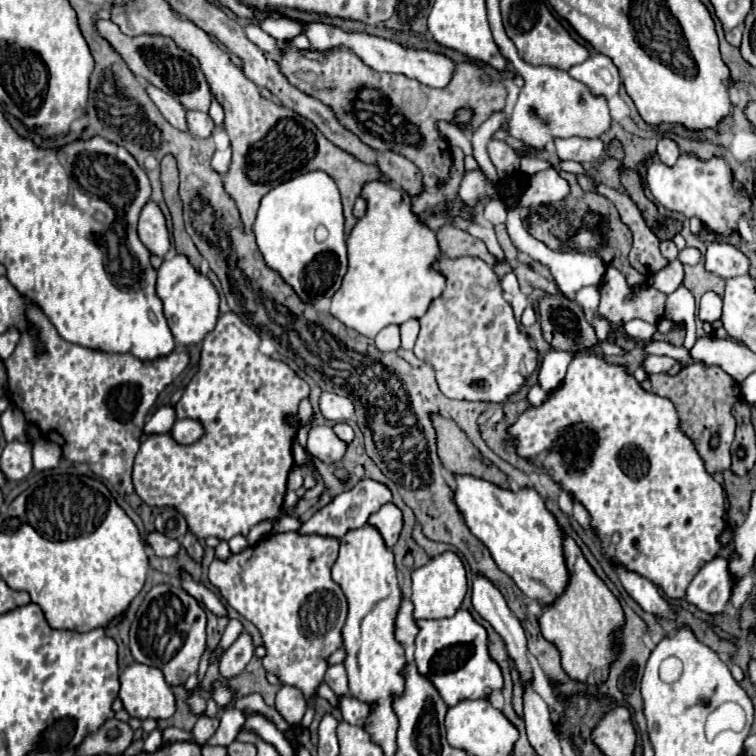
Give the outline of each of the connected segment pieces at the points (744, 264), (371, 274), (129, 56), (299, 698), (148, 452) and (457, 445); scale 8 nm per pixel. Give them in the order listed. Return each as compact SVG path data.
M716 241L708 243L708 251L704 259L706 259L706 269L722 279L746 275L750 265L748 257L738 247L728 243L716 243Z
M374 179L364 183L360 197L366 199L366 215L346 237L348 271L340 291L332 297L330 313L346 327L376 337L388 325L420 319L432 299L444 293L446 279L434 269L434 263L442 257L436 231L412 211L412 197L406 191Z
M98 21L98 33L110 41L110 45L124 57L128 67L136 77L142 77L150 81L152 85L160 87L162 91L168 91L174 99L178 99L186 109L198 109L198 111L208 111L212 103L212 93L208 89L208 83L202 75L200 69L196 69L196 59L186 55L182 49L176 47L176 43L168 37L160 35L138 35L138 37L128 37L116 27L112 21Z
M282 685L276 695L276 711L284 717L284 721L288 721L290 725L300 723L304 717L304 709L306 709L304 695L300 695L300 691L296 691L296 687L292 685Z
M224 313L218 317L218 323L216 327L204 337L204 345L202 345L202 359L200 359L200 369L198 373L192 377L192 381L188 383L182 399L176 403L176 417L178 419L198 419L204 423L204 437L192 445L180 445L174 443L172 445L172 437L169 434L151 435L140 446L140 451L136 455L136 461L134 461L134 473L132 473L132 481L134 481L134 489L136 493L140 495L140 499L150 505L150 507L176 507L188 521L188 529L198 537L198 539L206 539L210 535L218 537L218 539L230 539L238 533L242 535L248 535L250 527L264 521L264 519L272 519L278 515L280 507L282 507L282 501L284 501L284 493L286 493L286 479L288 479L288 471L290 467L294 465L294 459L292 459L292 437L294 437L294 429L288 429L288 425L282 421L282 417L286 413L296 413L298 411L298 403L308 397L310 393L310 387L308 383L298 377L284 361L276 361L264 353L260 353L260 335L244 325L240 321L240 317L236 313Z
M432 417L438 433L438 455L442 465L452 475L472 475L486 479L498 487L510 489L508 477L494 463L490 463L466 437L466 433L448 417Z

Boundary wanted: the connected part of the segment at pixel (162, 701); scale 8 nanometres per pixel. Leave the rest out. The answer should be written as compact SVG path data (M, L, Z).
M134 663L126 667L120 675L120 699L124 703L124 709L136 717L136 719L168 719L176 713L176 699L172 693L172 687L164 681L164 675L160 669Z

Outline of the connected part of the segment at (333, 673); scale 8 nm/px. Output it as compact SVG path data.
M338 663L338 665L330 665L326 675L324 675L324 683L340 697L350 697L348 695L348 679L346 679L346 671L344 671L344 665Z

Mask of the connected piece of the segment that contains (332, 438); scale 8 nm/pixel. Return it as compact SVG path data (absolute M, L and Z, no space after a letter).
M314 425L308 433L306 447L308 447L312 457L316 457L316 459L320 459L322 463L328 463L328 465L340 461L344 457L346 449L348 449L348 445L328 425L324 425L324 427Z

